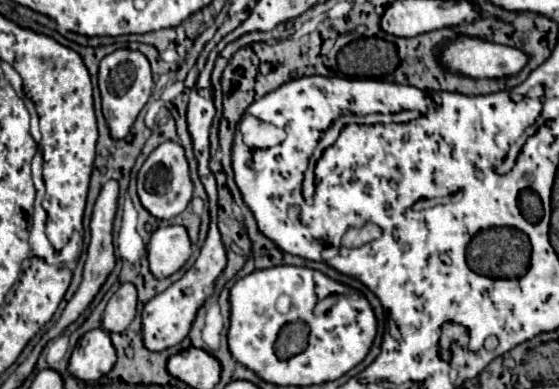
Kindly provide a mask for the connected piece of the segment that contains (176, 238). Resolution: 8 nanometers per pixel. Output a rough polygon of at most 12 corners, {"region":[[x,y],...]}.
{"region":[[182,226],[158,228],[148,242],[148,264],[168,278],[190,258]]}

